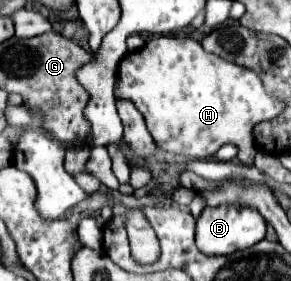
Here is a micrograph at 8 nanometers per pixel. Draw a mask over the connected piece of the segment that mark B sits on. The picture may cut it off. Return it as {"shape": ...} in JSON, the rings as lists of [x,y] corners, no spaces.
{"shape":[[[242,205],[228,207],[206,207],[196,219],[196,247],[206,255],[228,255],[242,249],[248,249],[264,239],[266,221],[258,215],[256,209]]]}

